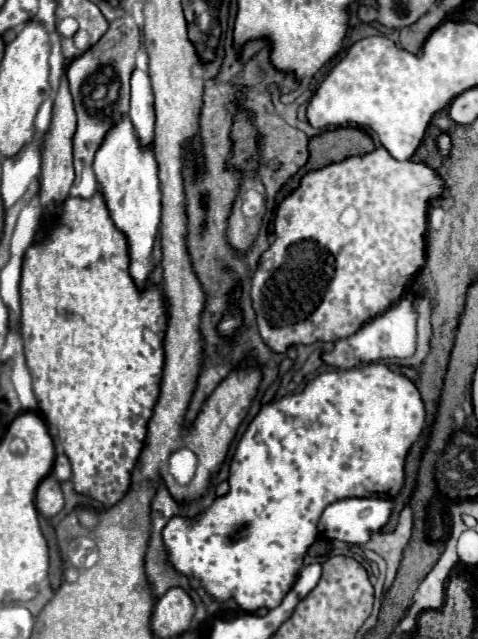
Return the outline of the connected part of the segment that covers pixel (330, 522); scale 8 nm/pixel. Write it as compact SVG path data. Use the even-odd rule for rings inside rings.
M344 498L330 506L320 516L318 532L324 538L342 540L350 544L364 544L370 540L370 533L377 533L387 524L393 510L393 502L382 500L382 498Z

